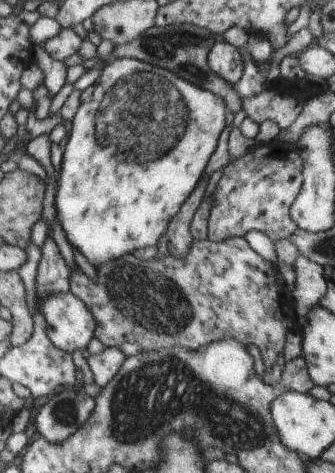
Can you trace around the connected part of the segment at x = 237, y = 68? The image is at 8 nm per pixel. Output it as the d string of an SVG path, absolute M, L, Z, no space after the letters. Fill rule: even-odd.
M216 42L207 56L207 64L222 80L230 84L232 90L236 90L235 84L242 78L244 62L238 48L226 42Z

